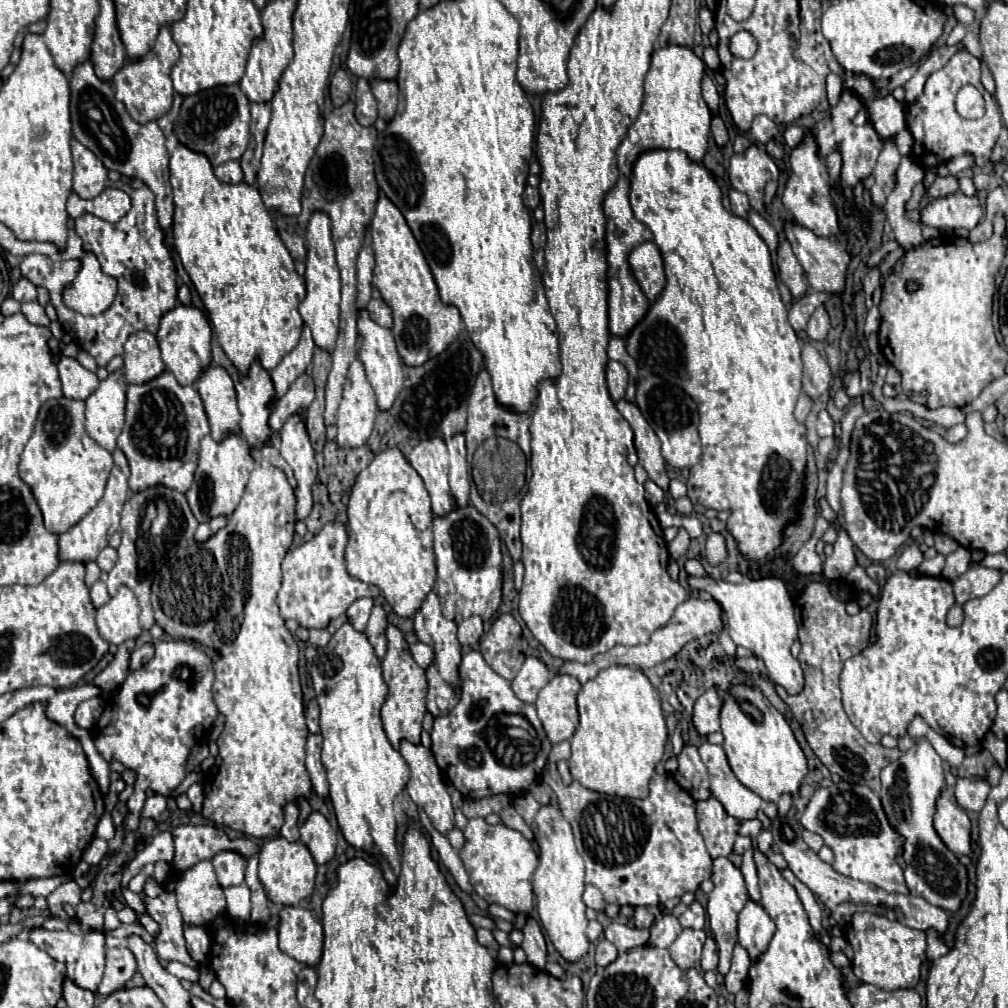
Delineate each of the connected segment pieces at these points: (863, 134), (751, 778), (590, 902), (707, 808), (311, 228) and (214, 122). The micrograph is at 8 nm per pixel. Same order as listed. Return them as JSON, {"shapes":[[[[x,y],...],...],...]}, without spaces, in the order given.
{"shapes":[[[[843,90],[843,96],[839,100],[839,104],[831,110],[831,116],[827,120],[821,120],[813,126],[813,136],[817,140],[817,146],[819,146],[819,154],[821,158],[825,158],[829,152],[833,152],[835,146],[839,146],[841,154],[843,154],[843,168],[841,168],[841,182],[843,186],[847,188],[853,188],[859,180],[865,180],[873,168],[875,168],[875,160],[881,152],[881,146],[883,146],[883,138],[877,136],[877,132],[873,130],[871,124],[865,124],[865,126],[853,126],[851,120],[853,116],[863,108],[859,96],[855,96],[853,92],[849,90]]],[[[739,684],[725,694],[721,732],[725,736],[723,750],[729,766],[743,786],[753,790],[765,802],[777,802],[781,794],[799,794],[799,786],[809,772],[807,758],[783,714],[777,712],[759,690]]],[[[585,886],[585,894],[583,894],[583,902],[589,906],[589,908],[593,908],[593,910],[597,910],[597,912],[601,912],[601,910],[605,910],[605,900],[603,900],[603,896],[601,896],[601,892],[595,888],[595,886]]],[[[713,796],[697,802],[697,820],[699,832],[705,840],[711,858],[729,856],[733,852],[733,844],[737,840],[741,822],[729,816],[721,806],[721,802]]],[[[315,210],[309,218],[307,224],[307,272],[305,272],[305,280],[307,280],[307,296],[305,300],[299,304],[299,314],[303,318],[303,322],[311,328],[313,332],[313,340],[319,348],[325,350],[333,350],[335,340],[337,340],[337,328],[339,328],[339,300],[341,300],[341,278],[339,278],[339,270],[335,264],[335,246],[331,240],[331,218],[321,212]]],[[[239,84],[217,86],[193,96],[185,96],[177,118],[177,140],[209,158],[213,168],[227,160],[239,160],[249,142],[249,100]]]]}

